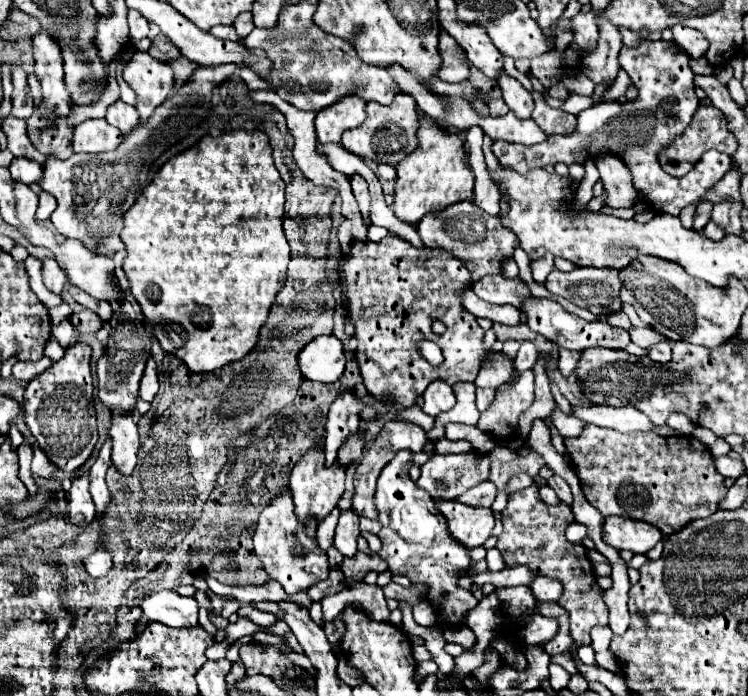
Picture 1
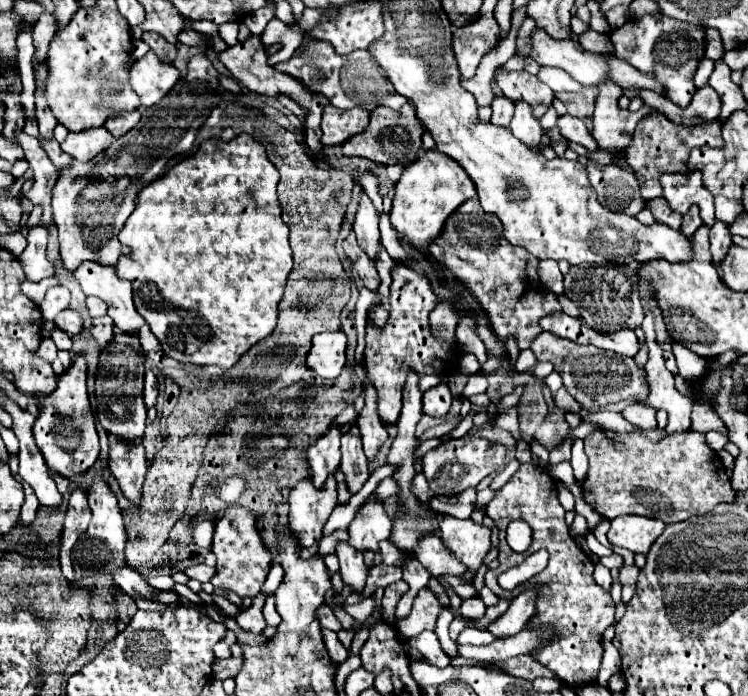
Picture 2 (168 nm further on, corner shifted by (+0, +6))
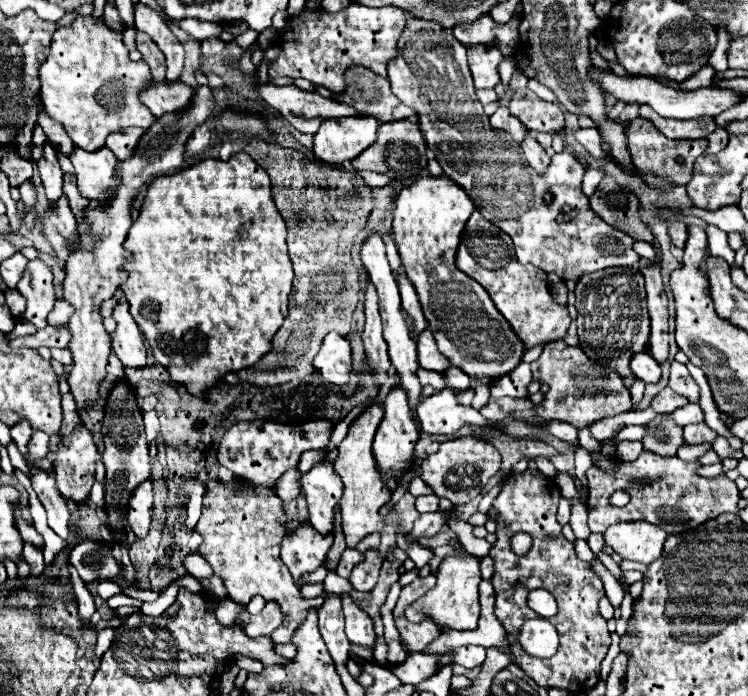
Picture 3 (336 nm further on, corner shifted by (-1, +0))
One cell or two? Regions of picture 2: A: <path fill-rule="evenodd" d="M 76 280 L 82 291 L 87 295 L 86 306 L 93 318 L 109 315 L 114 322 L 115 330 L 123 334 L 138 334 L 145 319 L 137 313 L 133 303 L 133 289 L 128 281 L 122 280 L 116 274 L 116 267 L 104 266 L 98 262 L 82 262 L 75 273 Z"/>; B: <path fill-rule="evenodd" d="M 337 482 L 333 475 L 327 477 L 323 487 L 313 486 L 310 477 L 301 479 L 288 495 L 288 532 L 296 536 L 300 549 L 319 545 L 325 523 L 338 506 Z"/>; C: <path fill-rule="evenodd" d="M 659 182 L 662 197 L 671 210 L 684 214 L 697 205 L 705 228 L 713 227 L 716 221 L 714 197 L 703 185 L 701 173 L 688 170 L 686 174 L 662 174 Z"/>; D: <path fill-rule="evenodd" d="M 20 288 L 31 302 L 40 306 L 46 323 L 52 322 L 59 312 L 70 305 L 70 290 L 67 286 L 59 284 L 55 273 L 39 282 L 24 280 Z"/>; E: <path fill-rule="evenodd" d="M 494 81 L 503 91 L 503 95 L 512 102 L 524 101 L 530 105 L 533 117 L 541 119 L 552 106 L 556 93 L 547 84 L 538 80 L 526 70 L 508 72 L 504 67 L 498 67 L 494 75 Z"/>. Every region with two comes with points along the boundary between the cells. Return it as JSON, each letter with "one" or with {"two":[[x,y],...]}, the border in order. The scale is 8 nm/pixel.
{"A":{"two":[[87,295],[97,295],[106,304],[108,314]]},"B":"one","C":"one","D":{"two":[[59,285],[54,284],[46,292],[40,305]]},"E":"one"}

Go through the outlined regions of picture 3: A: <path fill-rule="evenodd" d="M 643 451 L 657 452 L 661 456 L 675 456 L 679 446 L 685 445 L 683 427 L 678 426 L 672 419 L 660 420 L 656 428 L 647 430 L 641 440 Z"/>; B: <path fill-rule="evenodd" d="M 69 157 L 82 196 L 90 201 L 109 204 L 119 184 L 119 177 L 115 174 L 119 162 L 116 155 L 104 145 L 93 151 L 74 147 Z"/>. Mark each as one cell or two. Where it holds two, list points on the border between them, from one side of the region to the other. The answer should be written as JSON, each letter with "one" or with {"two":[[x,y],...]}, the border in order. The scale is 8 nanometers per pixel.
{"A":"one","B":"one"}

